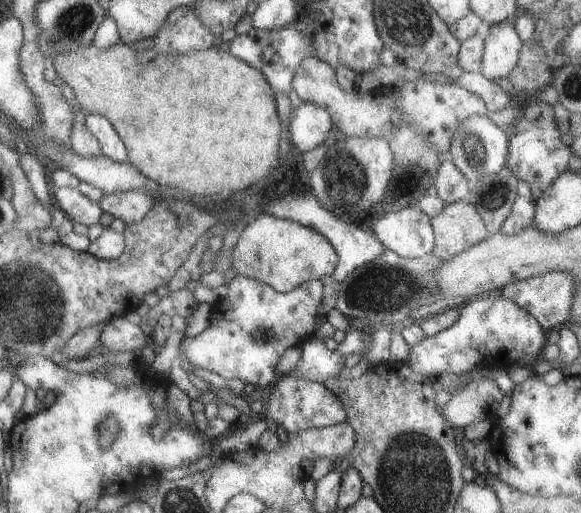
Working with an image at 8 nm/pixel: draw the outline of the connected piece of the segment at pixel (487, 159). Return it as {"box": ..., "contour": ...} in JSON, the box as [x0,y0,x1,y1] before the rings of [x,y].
{"box":[440,114,508,180],"contour":[[[485,114],[481,116],[469,116],[451,138],[451,144],[445,153],[440,154],[440,160],[448,160],[469,180],[477,180],[487,174],[495,174],[505,166],[508,138],[506,132],[499,129]]]}

